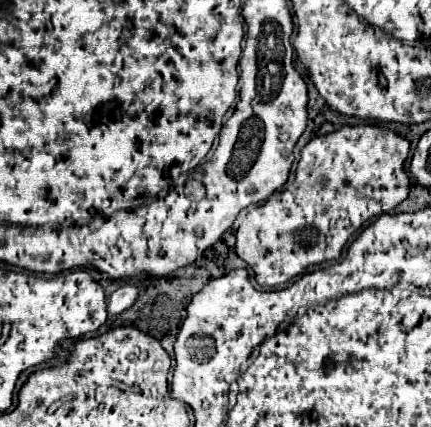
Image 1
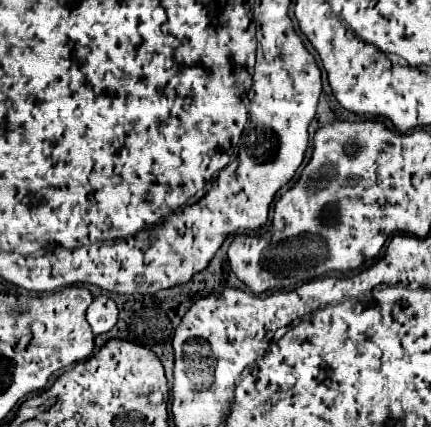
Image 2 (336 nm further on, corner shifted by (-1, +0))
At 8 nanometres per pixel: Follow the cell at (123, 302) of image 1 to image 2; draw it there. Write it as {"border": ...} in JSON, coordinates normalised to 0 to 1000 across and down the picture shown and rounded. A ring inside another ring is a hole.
{"border":[[[248,691],[220,696],[220,705],[202,724],[202,752],[220,785],[248,780],[271,756],[271,742],[276,742],[276,724],[267,705]]]}

